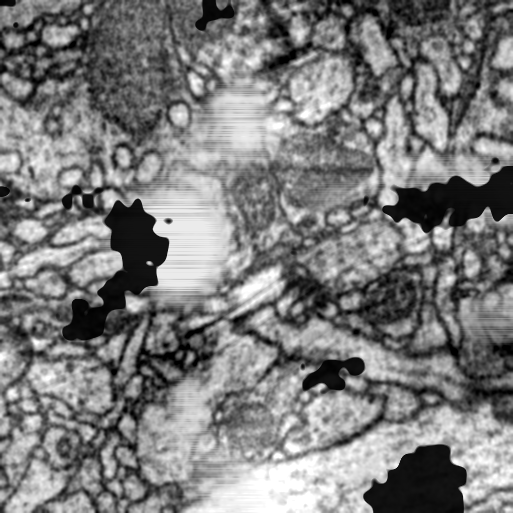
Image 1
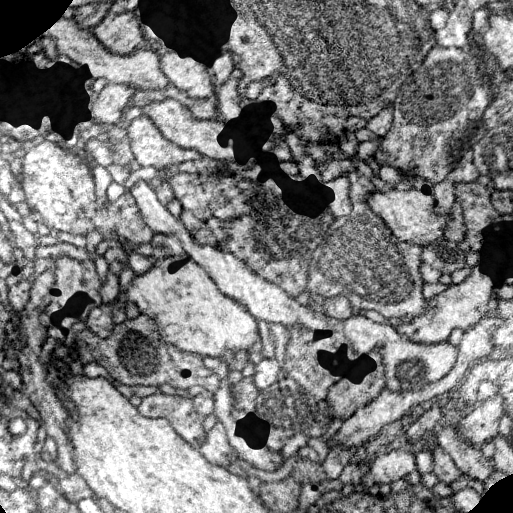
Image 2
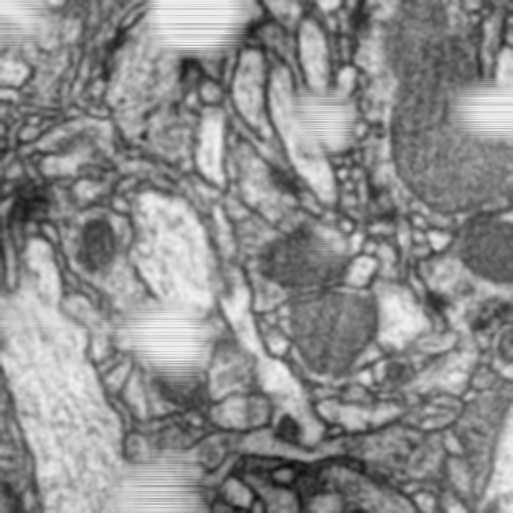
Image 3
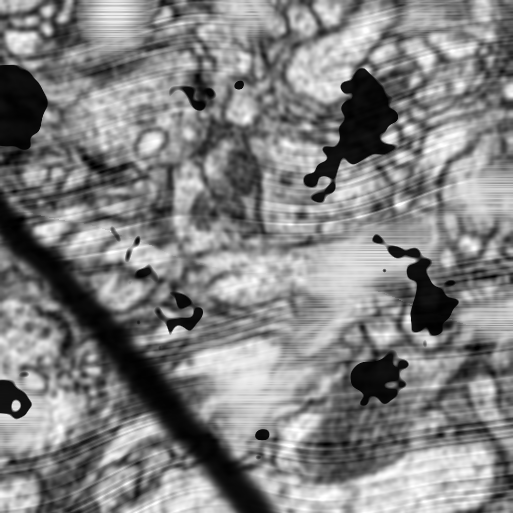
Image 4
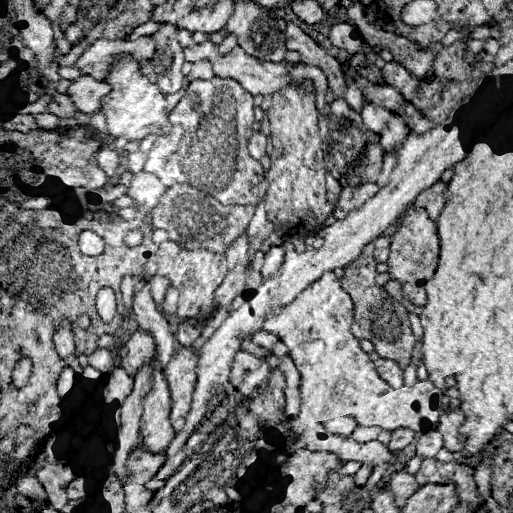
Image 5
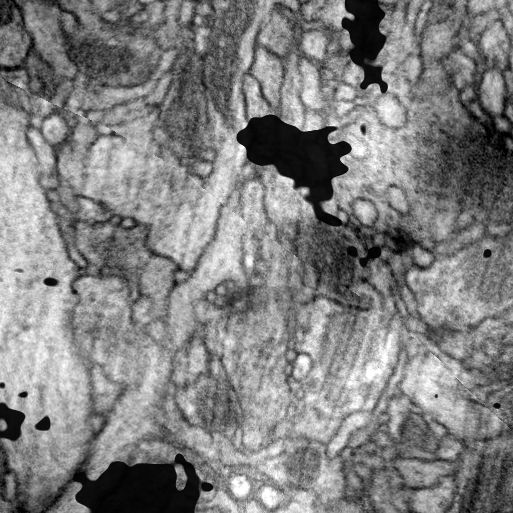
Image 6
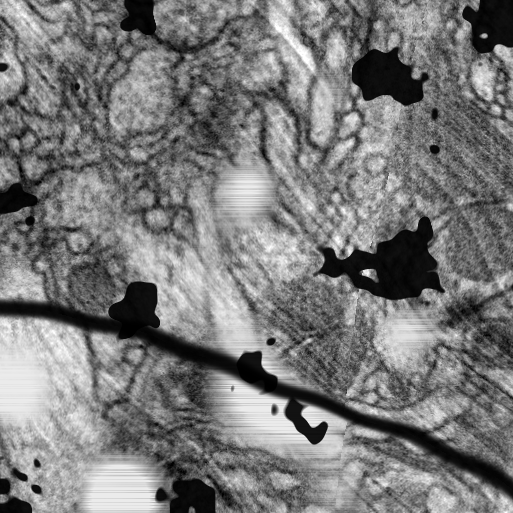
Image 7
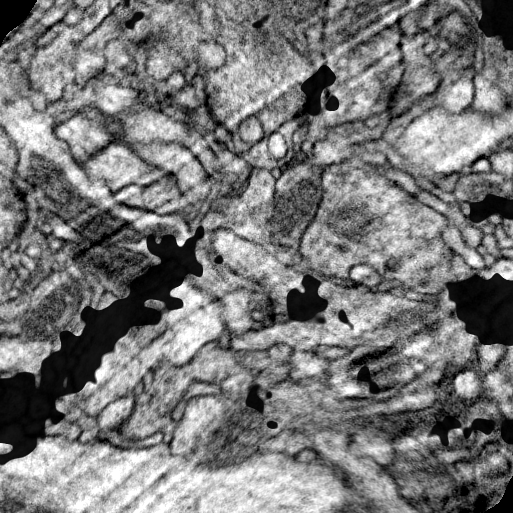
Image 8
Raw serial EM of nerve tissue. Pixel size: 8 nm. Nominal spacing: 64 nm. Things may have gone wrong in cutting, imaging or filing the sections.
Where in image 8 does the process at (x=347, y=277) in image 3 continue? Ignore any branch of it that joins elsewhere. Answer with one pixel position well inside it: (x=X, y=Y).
(x=333, y=150)

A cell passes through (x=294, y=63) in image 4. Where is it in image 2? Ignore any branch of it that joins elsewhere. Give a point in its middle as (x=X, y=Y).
(x=409, y=217)

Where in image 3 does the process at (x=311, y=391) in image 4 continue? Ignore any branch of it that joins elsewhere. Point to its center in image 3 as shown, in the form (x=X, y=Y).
(x=123, y=341)

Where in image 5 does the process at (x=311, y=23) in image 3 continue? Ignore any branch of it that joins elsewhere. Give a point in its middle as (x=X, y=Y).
(x=120, y=385)

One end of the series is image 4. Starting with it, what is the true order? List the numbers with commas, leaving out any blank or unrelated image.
4, 8, 6, 5, 1, 7, 2, 3

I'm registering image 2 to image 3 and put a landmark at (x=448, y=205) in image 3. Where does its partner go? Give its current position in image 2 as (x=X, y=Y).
(x=372, y=92)

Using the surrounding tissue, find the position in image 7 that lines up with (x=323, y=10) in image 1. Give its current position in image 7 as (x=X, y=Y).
(x=471, y=359)

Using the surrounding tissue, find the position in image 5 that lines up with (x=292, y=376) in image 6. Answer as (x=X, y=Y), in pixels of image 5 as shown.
(x=265, y=136)

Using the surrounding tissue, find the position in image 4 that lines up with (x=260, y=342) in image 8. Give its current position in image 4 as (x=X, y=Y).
(x=331, y=336)

